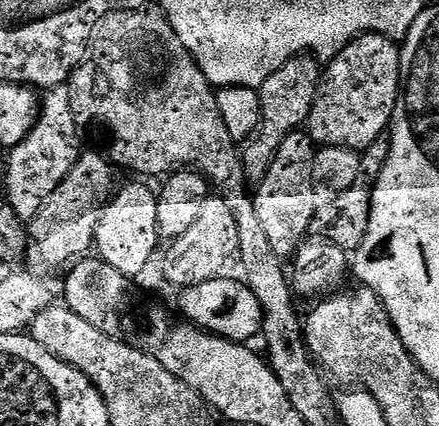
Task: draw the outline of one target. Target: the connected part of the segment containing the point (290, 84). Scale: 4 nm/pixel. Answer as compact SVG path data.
M302 56L287 60L279 72L275 72L259 87L261 95L261 124L256 134L249 139L243 150L243 165L246 179L259 184L267 176L275 160L279 144L288 134L296 134L309 121L312 106L316 104L317 90L321 86L323 66L312 56Z

